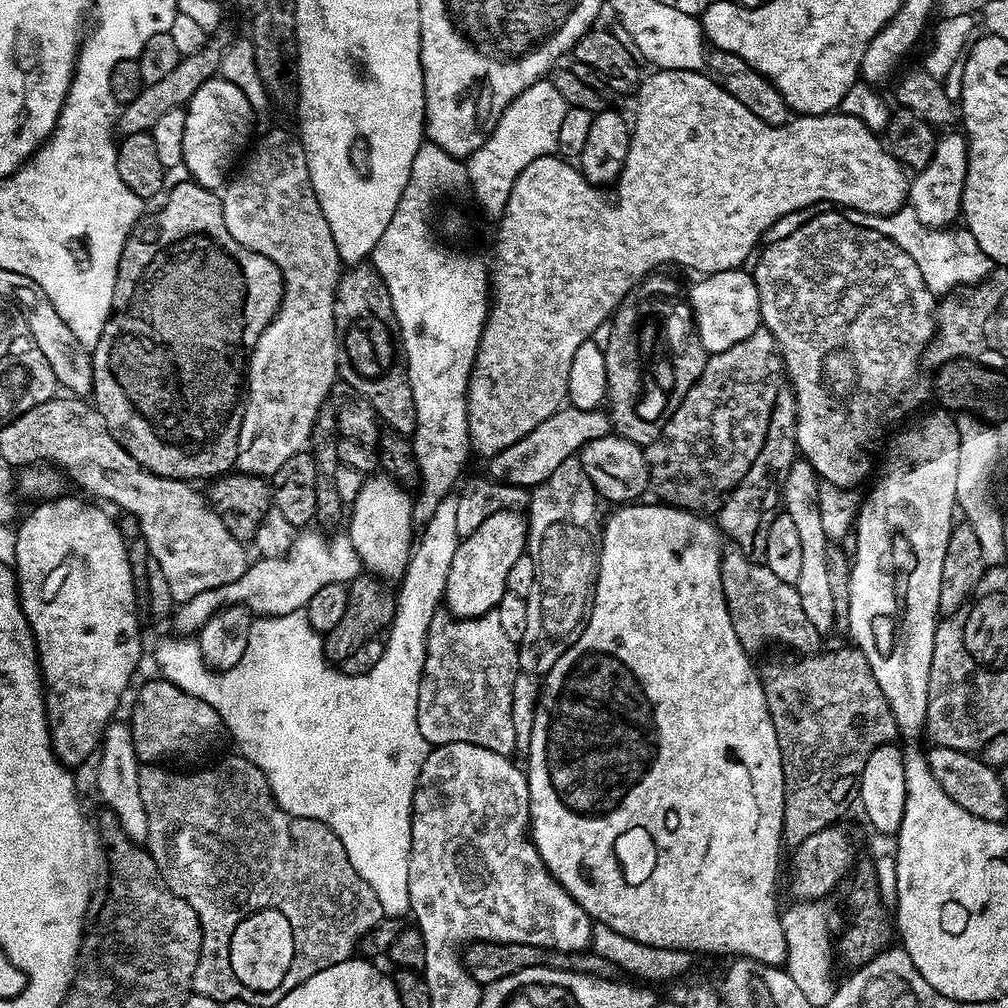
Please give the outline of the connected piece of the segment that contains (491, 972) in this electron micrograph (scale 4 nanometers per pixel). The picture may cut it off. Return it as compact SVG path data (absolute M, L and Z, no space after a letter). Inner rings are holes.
M489 940L473 941L465 947L462 954L464 968L474 978L478 986L494 984L514 974L521 975L530 969L546 968L566 970L584 976L601 977L604 980L616 980L621 970L614 962L608 962L601 955L588 950L585 952L558 951L553 948L530 946L528 943L492 943Z

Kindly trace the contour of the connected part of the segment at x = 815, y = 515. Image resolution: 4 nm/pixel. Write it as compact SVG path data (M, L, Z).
M797 458L790 466L790 474L782 485L782 508L794 522L794 530L798 530L800 539L802 562L795 586L798 598L802 598L802 610L806 610L806 618L811 627L816 627L820 632L828 632L836 620L838 609L834 602L834 590L830 590L830 577L826 571L826 550L830 541L826 530L822 530L820 486L821 481L816 471L808 465L808 461Z

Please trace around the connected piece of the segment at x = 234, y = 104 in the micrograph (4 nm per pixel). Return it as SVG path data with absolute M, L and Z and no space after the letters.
M213 78L198 86L198 90L188 99L184 108L186 130L182 133L183 171L188 171L192 175L189 177L203 188L219 189L229 179L242 153L253 139L252 116L254 109L246 94L242 94L242 90L234 86L234 82Z

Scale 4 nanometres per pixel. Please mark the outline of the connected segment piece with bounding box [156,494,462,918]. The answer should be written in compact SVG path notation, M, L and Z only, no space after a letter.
M449 494L442 502L438 502L438 510L434 510L434 515L430 518L430 522L423 524L421 532L424 533L421 536L419 533L418 539L415 541L414 547L408 557L408 569L404 572L398 584L398 587L400 587L400 592L398 591L398 611L396 619L390 625L392 637L387 637L384 653L382 654L382 659L378 662L378 666L374 666L374 670L370 670L366 674L350 676L339 667L333 666L329 661L325 660L324 637L323 635L313 633L307 615L303 611L282 614L281 616L262 616L253 619L250 638L246 642L246 654L242 654L238 666L234 666L225 672L217 672L205 664L204 659L200 657L200 645L195 639L176 638L180 640L164 640L156 648L156 664L160 667L159 675L163 679L169 680L174 686L178 686L184 690L186 694L192 694L194 698L200 698L202 702L206 702L210 706L214 706L214 710L218 710L227 735L231 739L233 736L236 739L237 746L240 747L237 748L239 755L245 756L251 764L258 766L258 770L262 770L262 774L272 791L272 796L276 800L276 805L283 812L288 812L292 816L314 818L318 822L330 826L330 830L334 830L334 834L338 834L342 846L346 846L346 854L350 858L354 870L374 890L374 894L382 906L385 917L400 918L409 911L408 863L410 862L412 799L414 798L414 790L418 782L418 774L422 770L422 766L426 762L430 751L430 745L426 742L426 738L422 738L422 730L418 730L418 690L420 689L420 679L424 673L426 638L430 630L430 622L438 610L438 605L444 599L446 574L450 574L450 562L454 562L454 550L458 550L462 539L458 534L458 499L455 495Z

